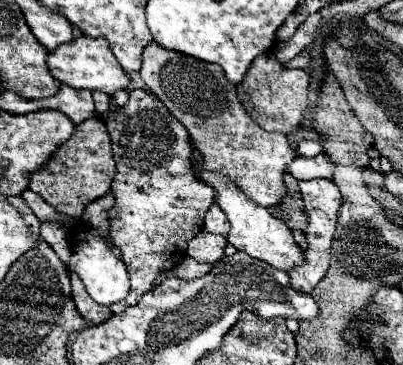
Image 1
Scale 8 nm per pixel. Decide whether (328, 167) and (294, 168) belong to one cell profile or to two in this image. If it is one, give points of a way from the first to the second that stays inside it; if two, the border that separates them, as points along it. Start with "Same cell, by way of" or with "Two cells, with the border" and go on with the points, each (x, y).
Same cell, by way of (311, 170)

